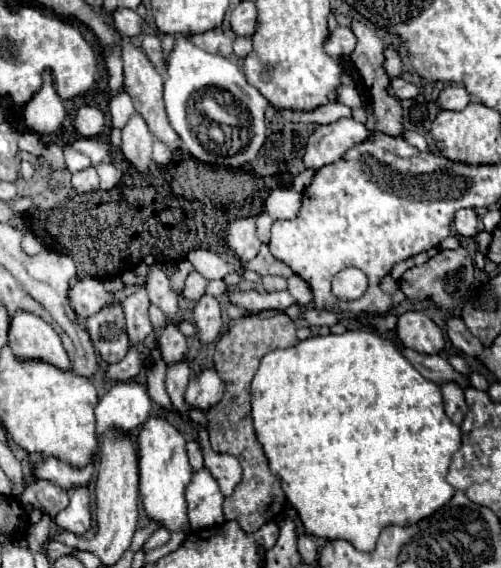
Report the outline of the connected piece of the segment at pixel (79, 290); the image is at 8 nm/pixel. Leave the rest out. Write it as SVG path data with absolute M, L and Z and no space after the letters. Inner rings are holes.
M78 280L74 286L70 286L68 290L68 302L70 302L70 310L74 310L74 314L78 318L88 318L92 314L96 314L102 306L112 304L116 300L110 298L110 292L104 288L104 284L100 280Z

